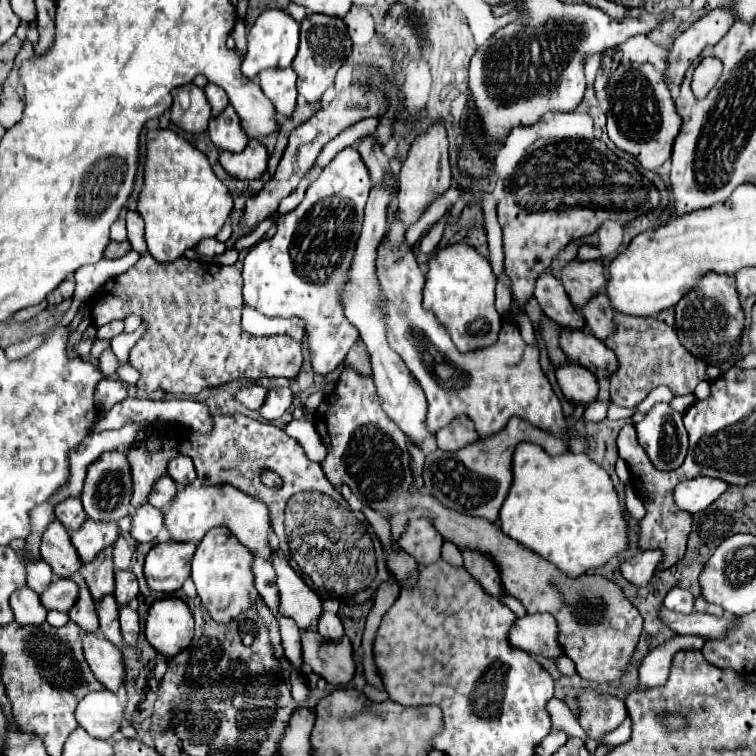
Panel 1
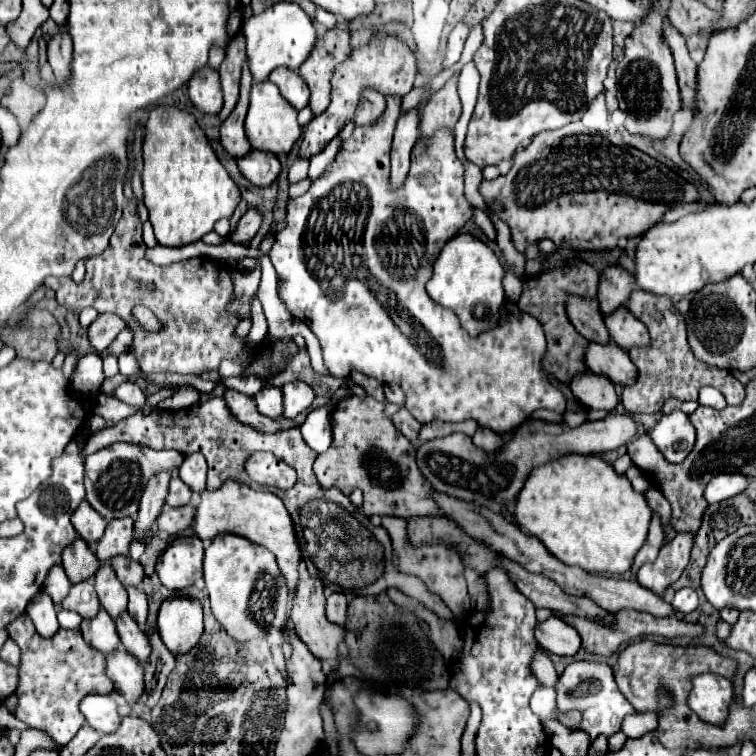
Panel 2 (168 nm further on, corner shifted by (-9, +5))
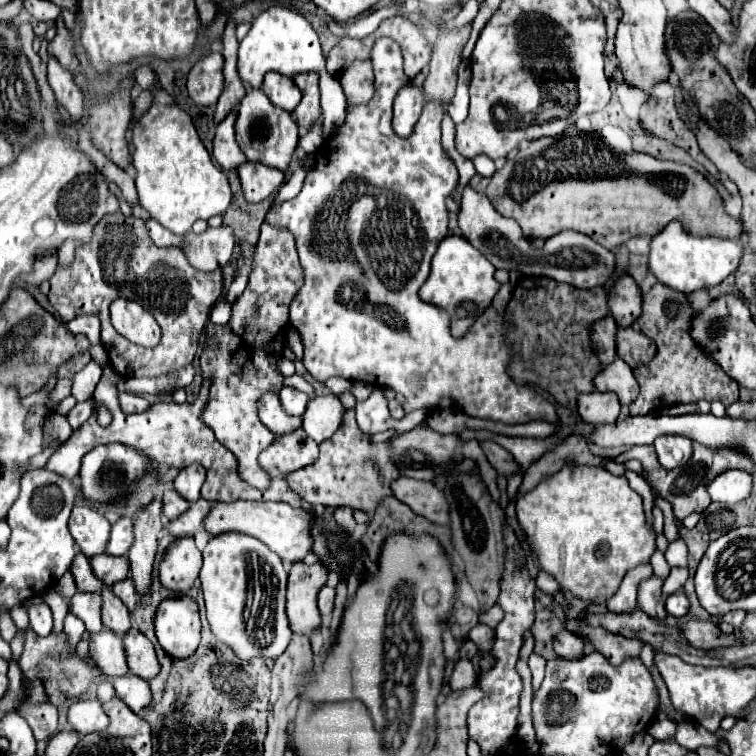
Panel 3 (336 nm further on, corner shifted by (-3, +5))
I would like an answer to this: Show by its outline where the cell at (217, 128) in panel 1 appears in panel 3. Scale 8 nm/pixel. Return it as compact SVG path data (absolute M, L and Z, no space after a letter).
M230 112L216 126L214 158L224 170L238 170L246 162L246 156L242 154L240 146L236 144L236 138L234 138L234 122L236 122L236 112Z

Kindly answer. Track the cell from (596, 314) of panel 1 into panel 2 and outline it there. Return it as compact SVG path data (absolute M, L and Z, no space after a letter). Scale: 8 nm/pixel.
M626 306L616 308L612 314L604 316L604 324L608 328L610 338L624 350L632 346L646 346L648 344L648 330L646 326L636 320Z

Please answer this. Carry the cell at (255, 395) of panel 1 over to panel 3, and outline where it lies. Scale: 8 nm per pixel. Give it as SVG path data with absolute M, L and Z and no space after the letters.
M264 394L258 402L258 416L262 420L262 424L276 436L282 434L290 434L294 430L298 430L302 426L302 420L296 416L288 416L282 406L280 406L280 398L276 394Z

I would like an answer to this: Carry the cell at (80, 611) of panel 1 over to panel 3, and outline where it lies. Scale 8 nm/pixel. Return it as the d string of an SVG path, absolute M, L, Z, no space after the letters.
M106 628L98 634L92 634L90 656L94 658L94 662L102 670L102 674L110 680L126 676L130 672L130 668L126 664L126 652L124 652L122 638Z

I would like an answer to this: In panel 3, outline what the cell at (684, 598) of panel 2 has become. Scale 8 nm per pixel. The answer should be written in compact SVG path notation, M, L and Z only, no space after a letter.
M676 592L676 594L668 596L668 600L666 600L666 610L674 618L684 618L688 614L688 608L690 608L690 602L682 592Z

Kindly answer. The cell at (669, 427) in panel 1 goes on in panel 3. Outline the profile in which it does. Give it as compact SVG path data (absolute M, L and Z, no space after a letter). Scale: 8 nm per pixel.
M660 436L654 440L654 448L658 462L668 470L686 464L692 456L692 442L682 436Z

